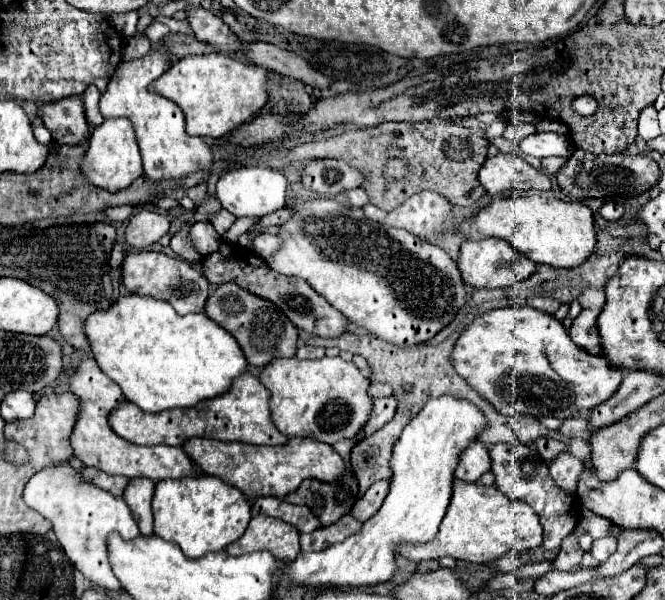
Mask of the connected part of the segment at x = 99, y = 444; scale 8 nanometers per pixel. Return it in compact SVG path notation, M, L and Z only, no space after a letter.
M83 358L79 366L75 368L73 376L69 378L69 392L79 398L79 412L77 422L71 432L71 446L73 454L83 462L83 466L99 468L107 474L121 474L127 478L145 476L153 482L159 482L163 478L183 478L189 474L195 474L195 466L191 466L191 458L181 450L165 444L157 446L135 446L111 430L107 416L113 408L117 408L121 402L125 402L119 386L107 378L97 362L93 358Z

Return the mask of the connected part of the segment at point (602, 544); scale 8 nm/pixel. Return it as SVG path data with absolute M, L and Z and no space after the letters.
M601 538L601 540L593 540L593 546L589 550L589 554L597 560L597 562L605 562L613 552L615 552L617 542L613 538Z

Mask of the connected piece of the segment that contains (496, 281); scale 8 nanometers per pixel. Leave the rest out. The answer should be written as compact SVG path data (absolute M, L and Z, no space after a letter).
M487 238L479 242L465 240L459 250L457 268L463 282L473 288L507 288L527 280L535 272L535 262L531 262L523 254L517 254L517 250L509 242L503 242L501 238Z

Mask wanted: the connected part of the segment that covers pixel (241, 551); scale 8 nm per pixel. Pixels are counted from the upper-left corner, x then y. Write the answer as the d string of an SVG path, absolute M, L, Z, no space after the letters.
M253 516L245 534L225 550L231 556L245 556L257 550L267 550L283 564L289 564L299 554L299 532L283 520L271 516Z

